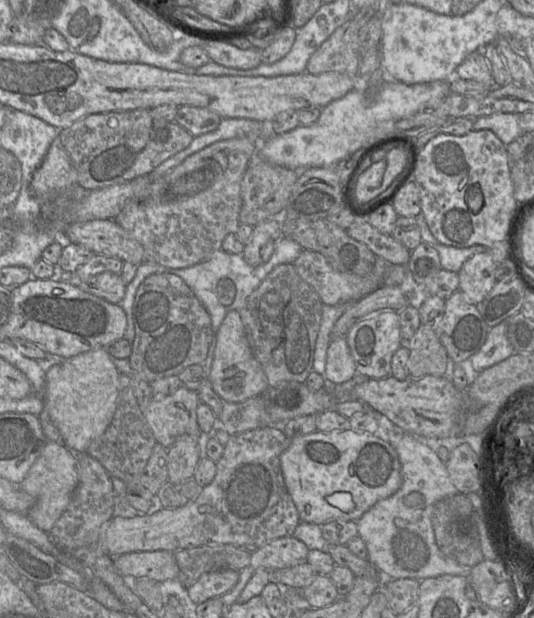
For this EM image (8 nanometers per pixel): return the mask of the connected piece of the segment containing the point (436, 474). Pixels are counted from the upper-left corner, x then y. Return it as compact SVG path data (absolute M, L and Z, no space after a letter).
M381 416L381 430L377 435L389 442L397 452L401 465L402 484L395 494L376 503L356 521L358 536L367 546L369 561L385 579L423 580L445 574L468 577L472 567L460 565L441 552L437 546L432 525L432 511L436 503L458 493L445 465L449 450L445 446L432 450L414 435L399 429L384 416Z

